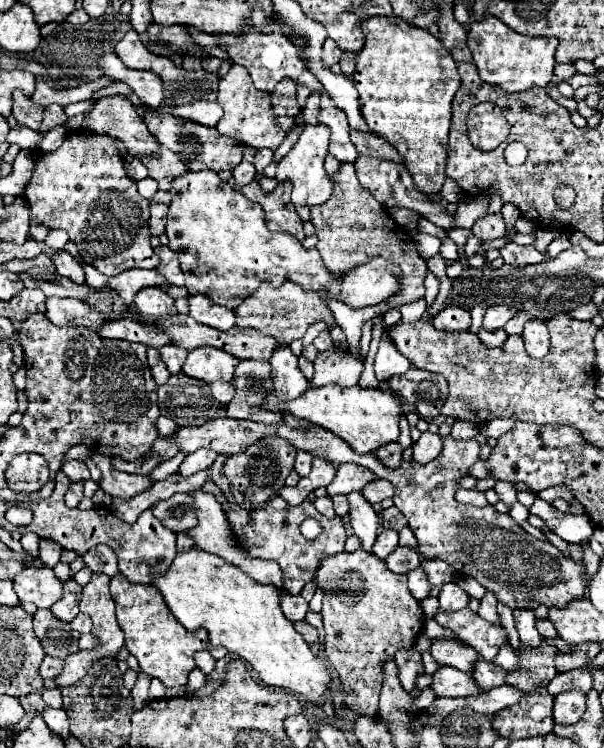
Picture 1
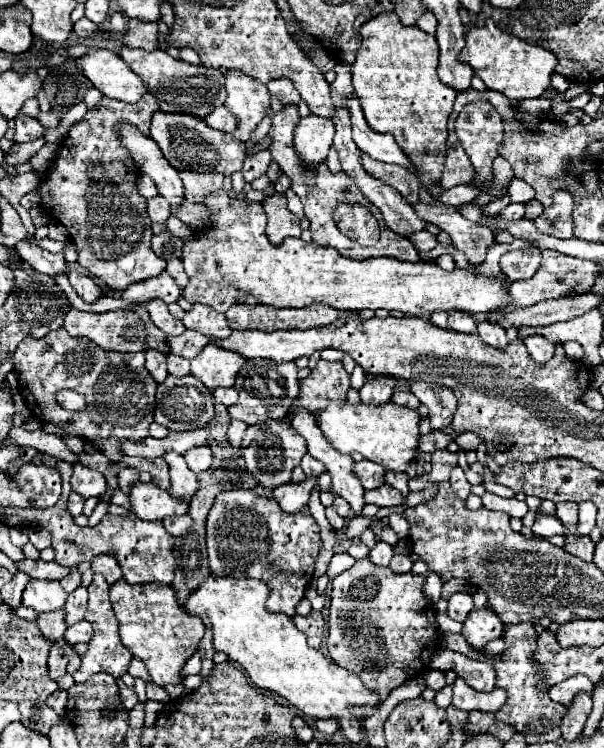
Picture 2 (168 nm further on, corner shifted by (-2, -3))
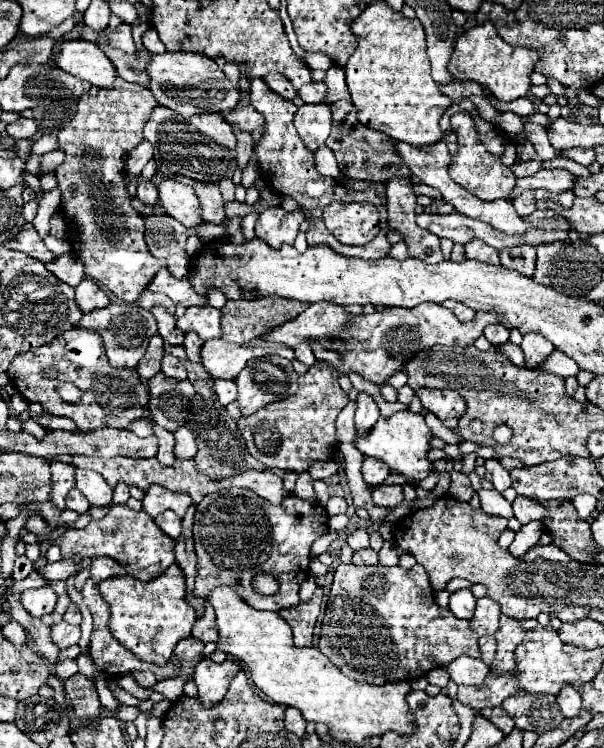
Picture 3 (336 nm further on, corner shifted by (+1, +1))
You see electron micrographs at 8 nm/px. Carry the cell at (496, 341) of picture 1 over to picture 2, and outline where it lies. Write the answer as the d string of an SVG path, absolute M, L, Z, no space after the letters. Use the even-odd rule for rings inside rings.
M489 320L479 322L477 326L477 334L481 336L481 340L493 348L505 348L509 344L507 336L505 336L505 328L499 324L493 324Z

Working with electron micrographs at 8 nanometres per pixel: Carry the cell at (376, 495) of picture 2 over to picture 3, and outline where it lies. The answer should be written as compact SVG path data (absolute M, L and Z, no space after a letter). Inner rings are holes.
M382 484L382 486L372 490L372 498L374 498L374 504L378 504L378 506L394 508L394 506L398 506L404 500L402 486L384 486Z

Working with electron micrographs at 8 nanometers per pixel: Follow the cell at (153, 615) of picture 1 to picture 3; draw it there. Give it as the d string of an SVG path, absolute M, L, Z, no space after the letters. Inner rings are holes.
M176 562L170 564L162 576L150 582L140 582L132 576L108 578L98 584L98 590L110 606L108 628L112 636L134 656L156 666L164 666L172 658L176 644L190 636L196 622L196 612L186 602L186 580Z

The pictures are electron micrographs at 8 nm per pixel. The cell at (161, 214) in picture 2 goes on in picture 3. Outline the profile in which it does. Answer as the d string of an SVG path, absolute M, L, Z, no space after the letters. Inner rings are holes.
M138 180L138 192L136 198L148 206L156 206L158 204L158 190L152 182L148 180Z

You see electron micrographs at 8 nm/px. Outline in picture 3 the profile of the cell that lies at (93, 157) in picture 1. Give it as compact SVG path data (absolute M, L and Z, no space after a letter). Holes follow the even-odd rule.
M122 78L114 80L114 86L108 90L98 90L96 94L86 94L78 102L78 110L70 122L58 130L60 150L66 152L66 160L56 168L58 188L62 190L62 214L68 224L68 240L74 254L82 260L86 276L108 288L118 300L136 306L140 294L148 288L156 272L166 266L166 260L154 258L144 242L144 220L132 208L132 198L124 188L124 160L128 152L142 142L142 128L158 102L154 100L148 88L140 84L124 82Z

